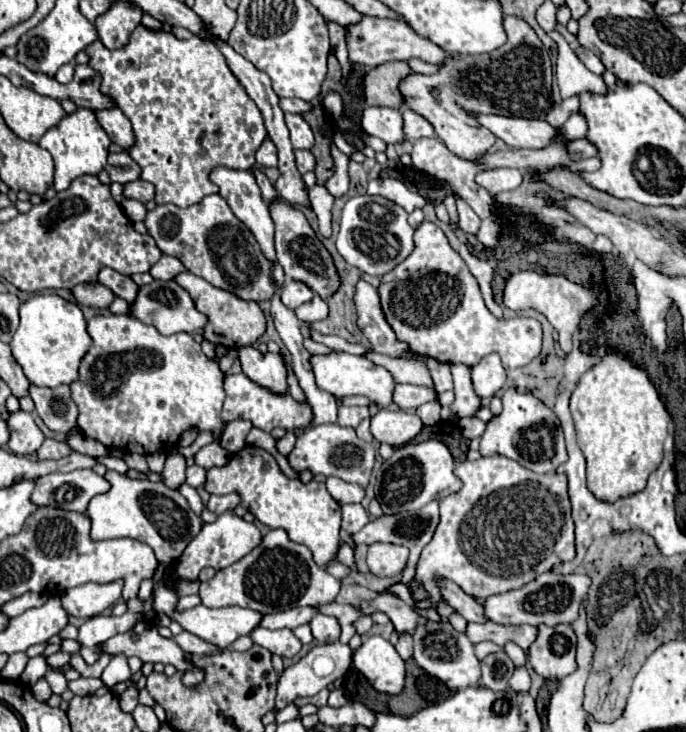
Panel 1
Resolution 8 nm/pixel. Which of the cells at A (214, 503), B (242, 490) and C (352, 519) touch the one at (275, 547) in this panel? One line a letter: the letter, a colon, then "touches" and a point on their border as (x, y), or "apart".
A: apart
B: touches (299, 543)
C: apart

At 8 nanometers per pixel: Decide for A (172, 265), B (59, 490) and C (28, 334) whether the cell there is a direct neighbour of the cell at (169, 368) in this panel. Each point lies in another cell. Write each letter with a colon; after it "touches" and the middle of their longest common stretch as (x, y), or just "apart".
A: apart
B: apart
C: touches (84, 355)

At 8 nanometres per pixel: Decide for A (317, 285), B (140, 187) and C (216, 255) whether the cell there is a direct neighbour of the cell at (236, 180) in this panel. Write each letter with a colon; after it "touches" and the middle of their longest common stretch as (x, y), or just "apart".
A: touches (274, 232)
B: apart
C: touches (246, 226)

